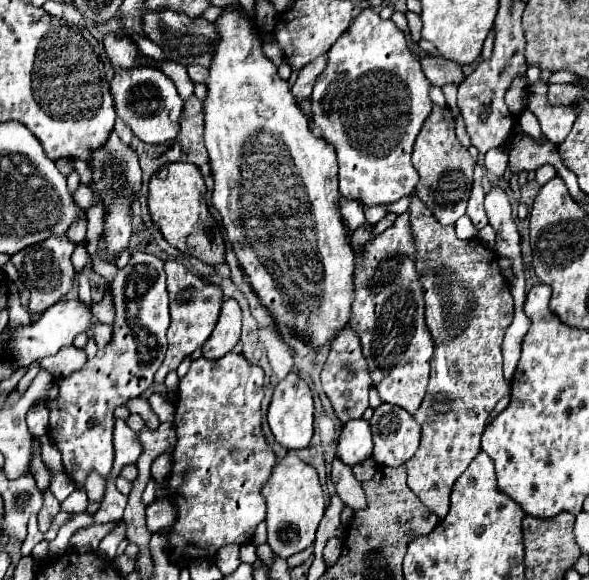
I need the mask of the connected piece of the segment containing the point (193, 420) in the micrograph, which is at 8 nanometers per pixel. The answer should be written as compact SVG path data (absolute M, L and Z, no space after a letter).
M227 353L223 359L219 361L207 361L207 359L197 359L191 363L191 369L189 373L181 379L181 385L179 385L179 401L177 401L177 407L175 407L175 427L177 427L177 445L175 445L175 451L173 451L173 473L171 477L167 479L167 491L169 491L169 497L171 501L177 505L177 521L171 525L171 529L167 531L167 541L169 541L169 555L171 555L171 561L177 563L177 561L189 561L189 559L199 559L199 557L205 557L205 559L213 559L217 549L221 549L223 545L229 545L229 543L237 543L237 545L243 545L243 543L249 543L253 539L253 533L257 529L257 525L265 519L265 499L261 495L261 487L267 483L267 479L271 477L271 471L277 463L277 457L275 457L275 451L271 449L271 445L265 441L265 435L263 435L263 429L261 429L261 399L263 399L263 369L249 363L243 355L239 353Z

